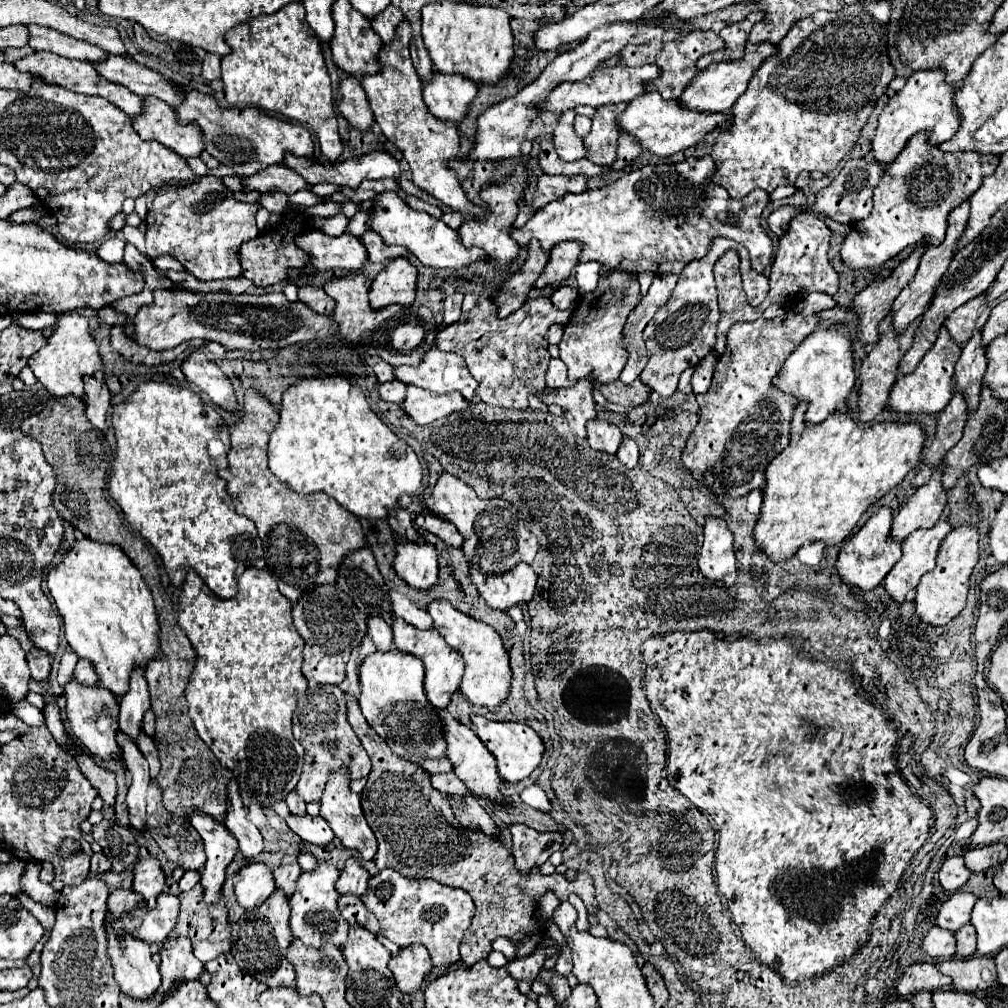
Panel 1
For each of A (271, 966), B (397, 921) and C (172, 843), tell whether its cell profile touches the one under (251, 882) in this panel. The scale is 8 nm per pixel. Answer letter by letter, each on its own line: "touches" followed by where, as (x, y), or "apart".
A: touches (261, 903)
B: apart
C: apart

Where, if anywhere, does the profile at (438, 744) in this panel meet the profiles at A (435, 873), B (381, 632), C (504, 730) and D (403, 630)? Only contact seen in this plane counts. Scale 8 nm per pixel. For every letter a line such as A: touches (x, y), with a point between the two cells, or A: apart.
A: touches (382, 737)
B: touches (385, 651)
C: apart
D: touches (423, 676)

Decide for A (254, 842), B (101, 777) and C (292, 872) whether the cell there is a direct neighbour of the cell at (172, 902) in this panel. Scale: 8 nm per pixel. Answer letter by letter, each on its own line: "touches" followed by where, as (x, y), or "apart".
A: apart
B: apart
C: apart

